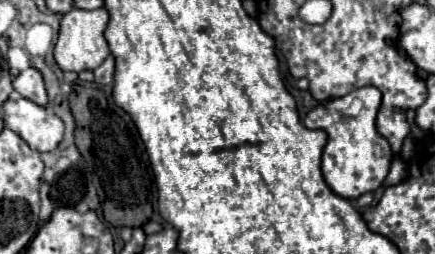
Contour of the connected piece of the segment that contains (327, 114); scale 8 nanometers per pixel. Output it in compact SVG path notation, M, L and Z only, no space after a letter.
M361 87L349 95L319 103L303 119L303 125L307 129L323 129L329 135L327 145L323 149L321 171L333 193L343 199L353 201L363 193L375 191L389 175L393 151L387 139L381 137L375 127L381 97L383 95L377 87Z

